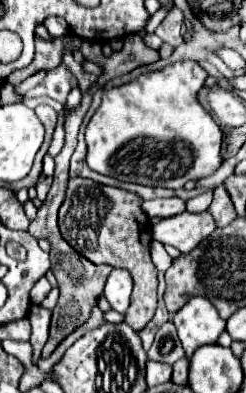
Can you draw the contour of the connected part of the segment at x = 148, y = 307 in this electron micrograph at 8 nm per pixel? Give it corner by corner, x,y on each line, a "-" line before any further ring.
73,177
67,183
67,195
59,209
59,229
71,247
93,263
109,263
113,267
129,269
135,285
125,321
135,331
141,331
157,309
157,269
149,257
151,223
147,223
149,219
141,211
141,203
143,199
131,191

